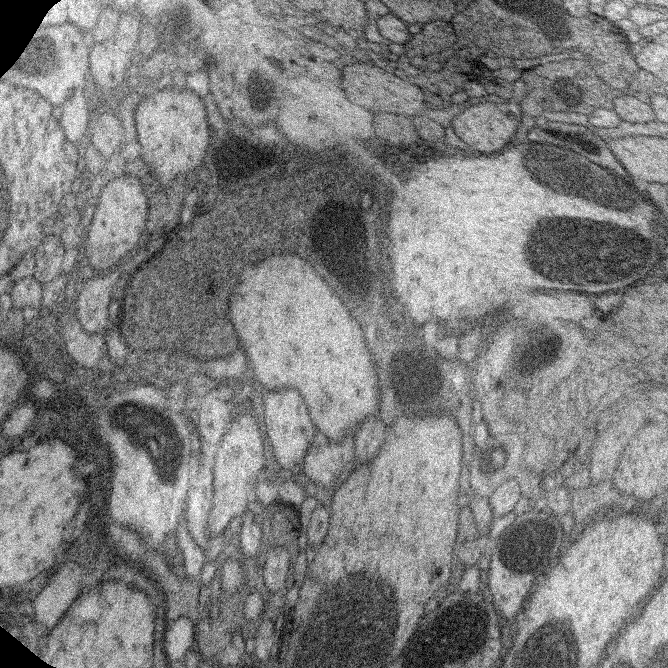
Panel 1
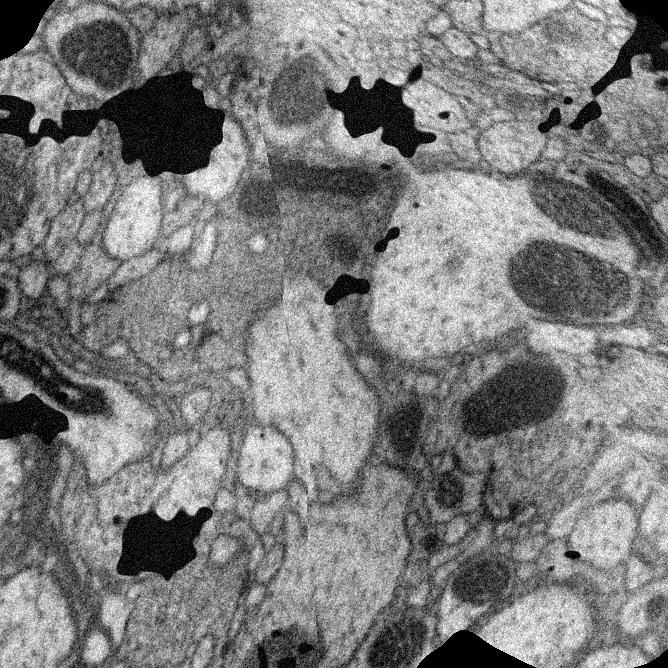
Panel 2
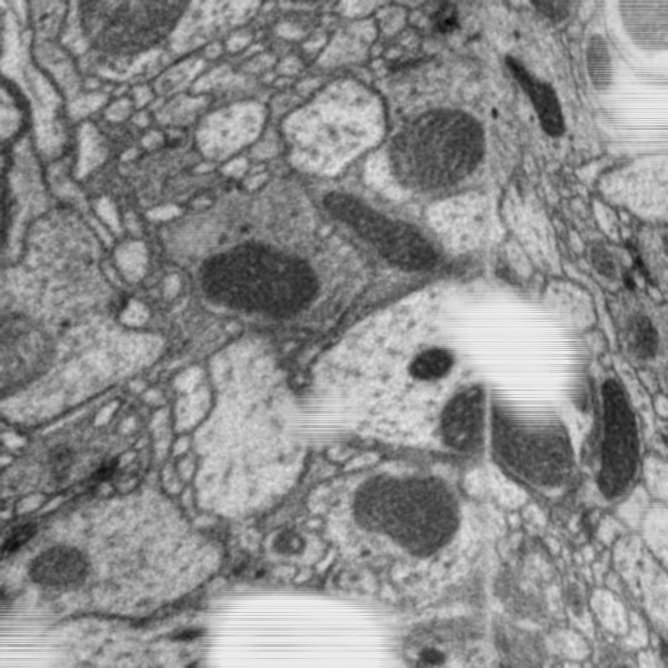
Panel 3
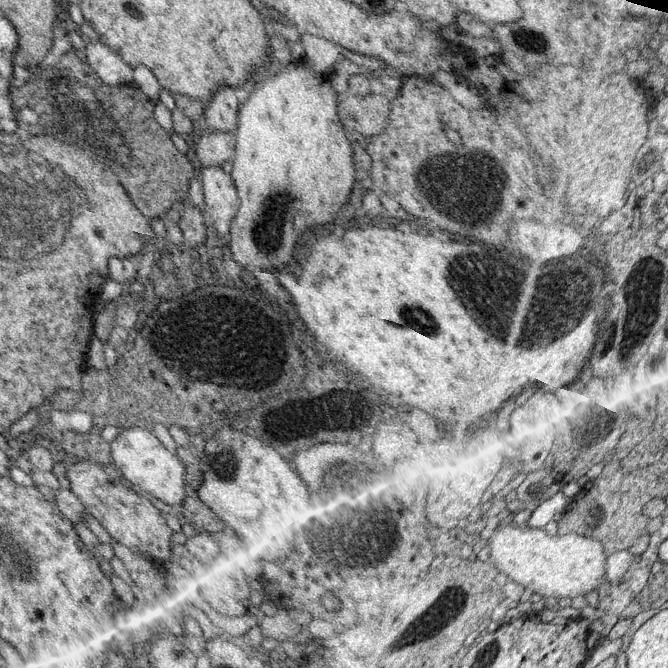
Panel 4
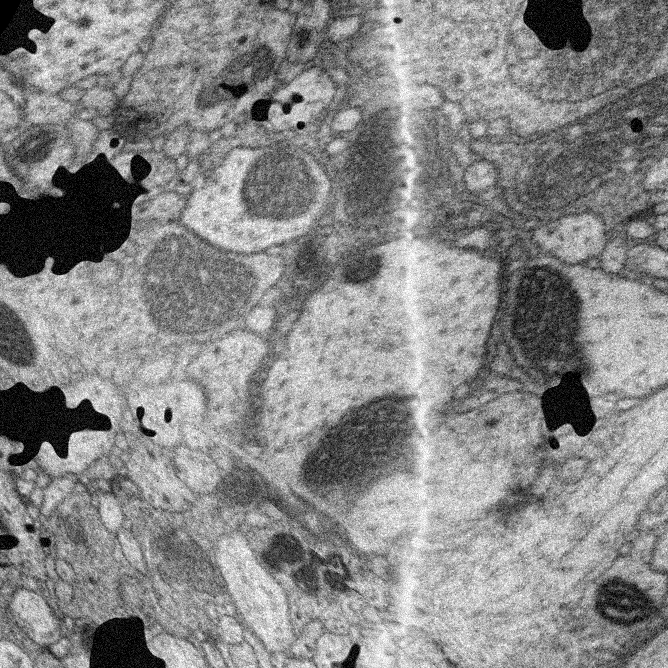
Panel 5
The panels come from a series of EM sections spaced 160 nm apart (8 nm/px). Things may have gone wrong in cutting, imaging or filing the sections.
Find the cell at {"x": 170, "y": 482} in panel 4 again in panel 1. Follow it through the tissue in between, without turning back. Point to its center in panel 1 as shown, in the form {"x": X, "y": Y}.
{"x": 120, "y": 221}

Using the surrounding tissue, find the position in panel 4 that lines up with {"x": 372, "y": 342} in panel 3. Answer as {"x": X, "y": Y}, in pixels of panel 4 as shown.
{"x": 370, "y": 329}

